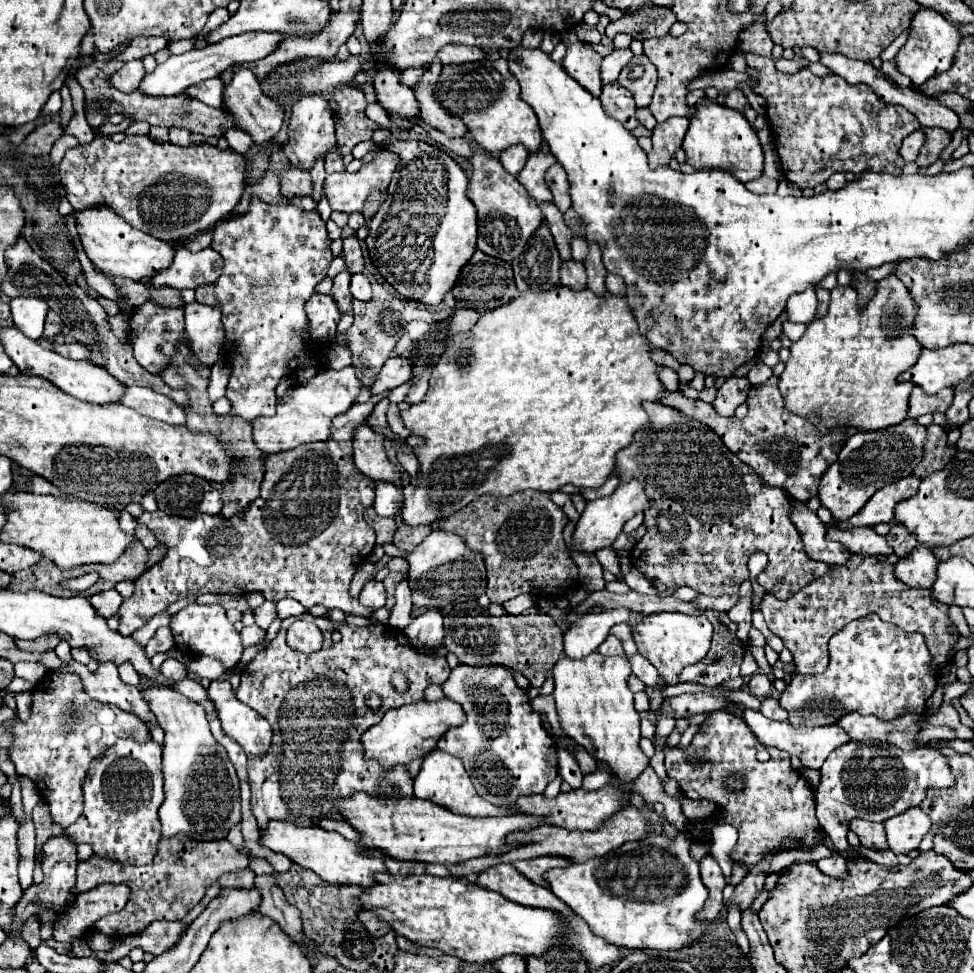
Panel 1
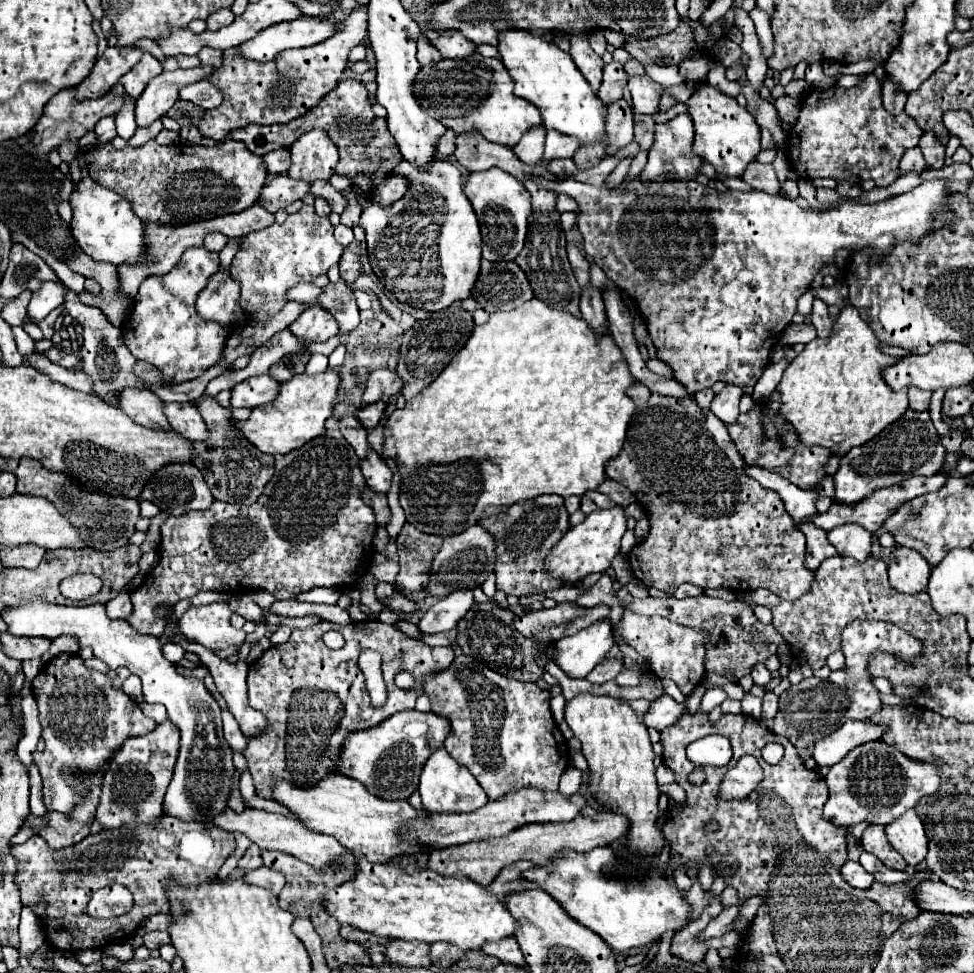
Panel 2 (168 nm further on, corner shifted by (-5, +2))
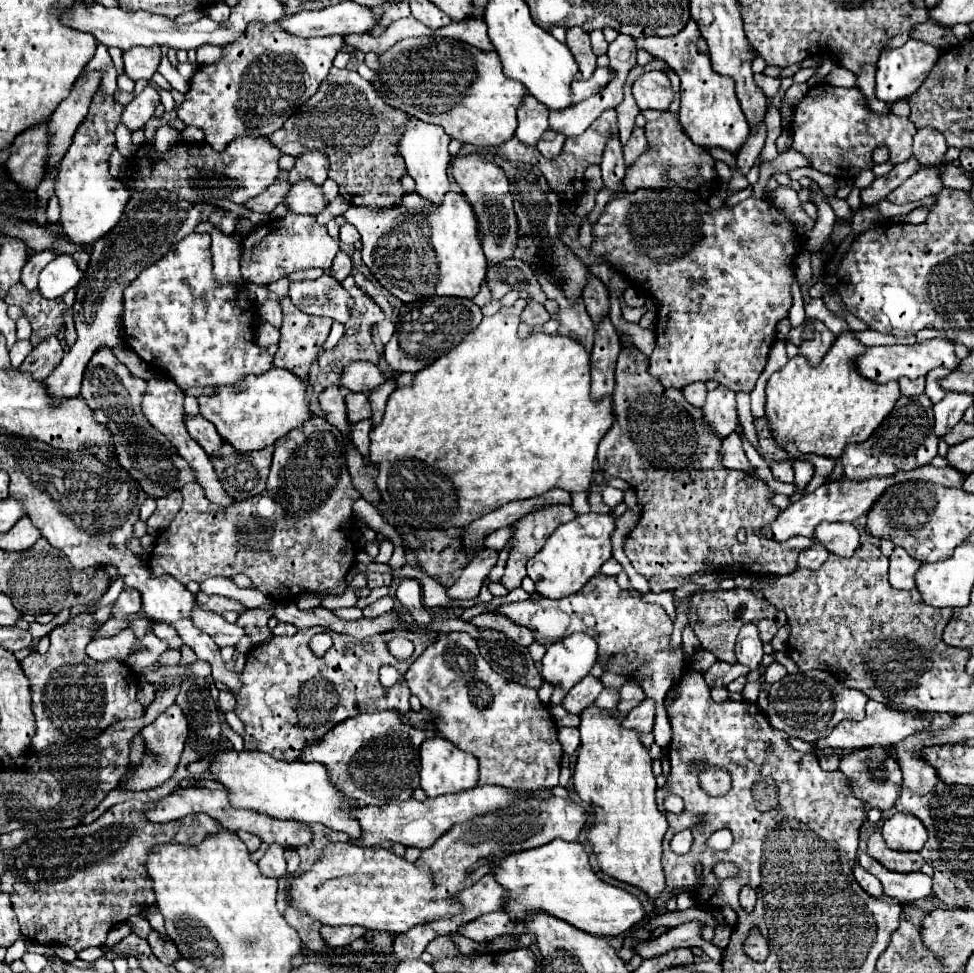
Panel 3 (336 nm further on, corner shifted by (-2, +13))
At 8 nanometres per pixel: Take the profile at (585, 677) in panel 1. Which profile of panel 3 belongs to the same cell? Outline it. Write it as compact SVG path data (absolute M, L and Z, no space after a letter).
M597 706L581 714L581 748L573 770L573 788L585 804L593 808L595 820L587 830L587 840L597 856L603 874L637 886L653 902L667 888L661 866L661 840L667 820L655 802L655 776L651 756L639 742L635 730L625 730L621 720Z

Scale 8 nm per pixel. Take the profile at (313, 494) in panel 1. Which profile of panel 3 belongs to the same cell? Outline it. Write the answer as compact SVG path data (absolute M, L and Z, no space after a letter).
M311 418L301 428L291 430L287 436L275 442L273 464L267 480L265 496L255 496L249 500L235 502L235 506L217 506L203 496L203 490L197 482L183 486L183 506L173 518L173 522L157 536L151 570L155 576L169 574L181 584L191 580L203 582L211 576L231 578L235 574L245 574L251 578L253 588L271 596L275 602L291 600L293 596L305 592L321 592L339 596L347 590L345 576L355 562L355 544L347 540L343 524L353 518L353 502L359 498L359 492L353 488L347 464L345 464L347 442L341 432L331 426L325 418Z

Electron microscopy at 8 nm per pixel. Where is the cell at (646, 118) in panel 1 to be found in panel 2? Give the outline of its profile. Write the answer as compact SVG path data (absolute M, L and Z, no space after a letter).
M634 113L634 139L640 143L642 149L650 149L654 141L654 119L650 115Z

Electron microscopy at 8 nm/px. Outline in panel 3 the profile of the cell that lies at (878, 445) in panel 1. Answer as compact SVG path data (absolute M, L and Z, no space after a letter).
M927 394L901 396L891 414L881 422L867 442L847 444L841 456L845 478L867 480L893 476L901 470L915 470L937 456L939 438L933 434L933 404Z

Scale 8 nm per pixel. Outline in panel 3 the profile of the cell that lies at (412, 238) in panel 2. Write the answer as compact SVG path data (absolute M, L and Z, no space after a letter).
M449 192L439 208L429 208L421 196L407 194L401 206L379 214L349 206L343 216L361 234L363 264L401 302L415 302L421 296L477 296L487 274L487 258L477 238L473 208L463 194Z

